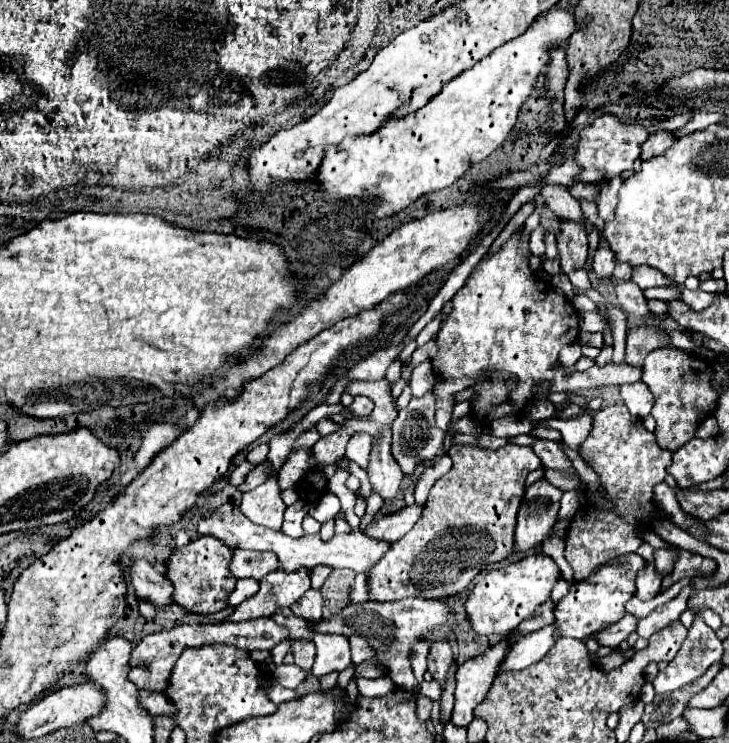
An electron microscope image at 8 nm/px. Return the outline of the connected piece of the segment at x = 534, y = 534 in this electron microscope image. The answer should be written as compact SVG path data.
M539 479L527 487L517 517L515 551L529 551L547 539L557 521L561 495L563 491L553 487L547 479Z

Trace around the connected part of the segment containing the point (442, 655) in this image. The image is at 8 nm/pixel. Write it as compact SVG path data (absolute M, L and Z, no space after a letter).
M447 641L431 643L429 655L427 655L427 671L433 675L433 679L443 683L443 677L445 677L447 669L451 667L451 663L455 663L451 645Z

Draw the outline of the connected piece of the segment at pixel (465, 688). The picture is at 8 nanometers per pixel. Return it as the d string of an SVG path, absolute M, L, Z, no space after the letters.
M499 641L499 645L491 645L483 655L459 665L457 669L457 689L455 689L455 709L453 709L453 717L451 723L457 727L467 727L473 721L473 709L483 701L483 697L487 695L487 689L491 687L491 681L497 675L497 667L499 661L503 661L505 651L511 647L511 641Z

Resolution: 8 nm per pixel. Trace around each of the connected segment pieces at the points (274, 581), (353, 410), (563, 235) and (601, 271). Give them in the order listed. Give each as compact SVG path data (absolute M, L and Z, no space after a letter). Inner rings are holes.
M275 569L261 579L261 587L253 597L235 607L229 619L245 621L271 617L279 607L291 607L295 601L299 601L309 587L309 569L297 569L293 573Z
M355 397L355 401L345 407L345 419L351 419L351 417L363 417L371 411L371 399L369 397Z
M561 221L557 231L557 247L563 273L571 273L577 267L583 269L587 259L587 227L581 221Z
M599 243L599 249L593 257L593 271L599 279L609 279L615 269L615 259L609 255L609 249L603 249L603 243Z

